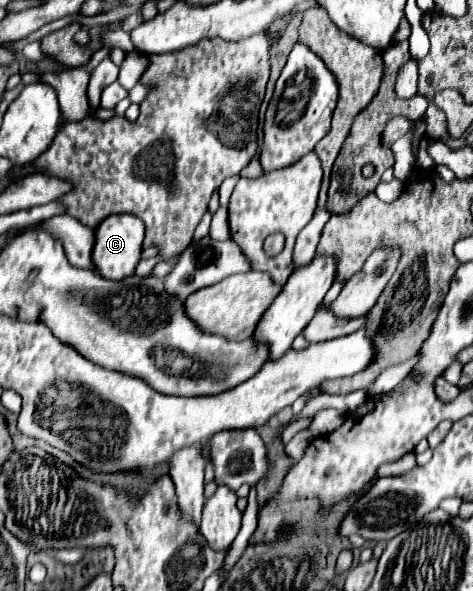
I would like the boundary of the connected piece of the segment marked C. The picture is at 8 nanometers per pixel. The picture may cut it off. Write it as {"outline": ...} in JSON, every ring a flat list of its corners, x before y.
{"outline":[[113,214,107,216,97,228,95,228,95,246,93,246,93,266,97,268,97,272,103,278,109,280,121,280,125,276,131,276,139,256,141,256,141,240,143,240,143,224,141,220,137,220,137,216,131,214]]}

